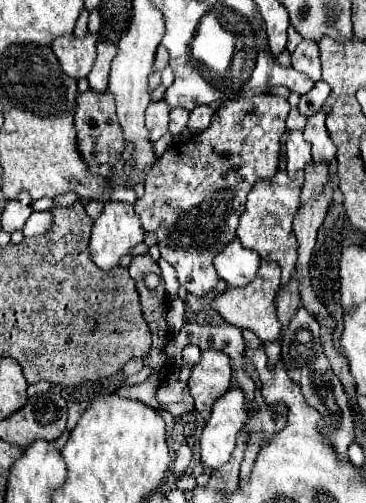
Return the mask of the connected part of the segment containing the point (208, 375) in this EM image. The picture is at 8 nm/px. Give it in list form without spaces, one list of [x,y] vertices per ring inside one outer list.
[[[205,349],[201,361],[191,369],[189,393],[195,401],[197,413],[207,421],[215,399],[231,387],[231,359],[217,349]]]

